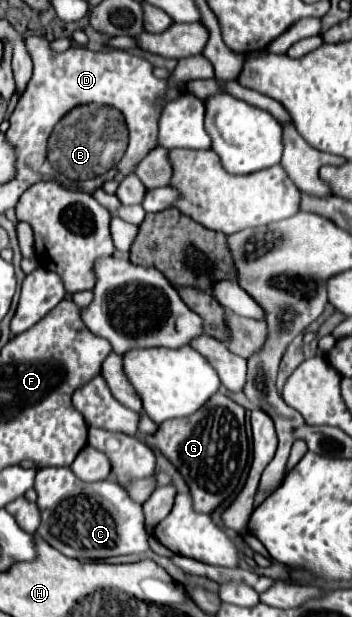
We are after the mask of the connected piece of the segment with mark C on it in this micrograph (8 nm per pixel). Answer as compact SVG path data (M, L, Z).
M43 467L37 471L35 491L41 511L37 535L63 555L75 559L107 559L149 551L143 509L115 481L85 483L69 467Z

